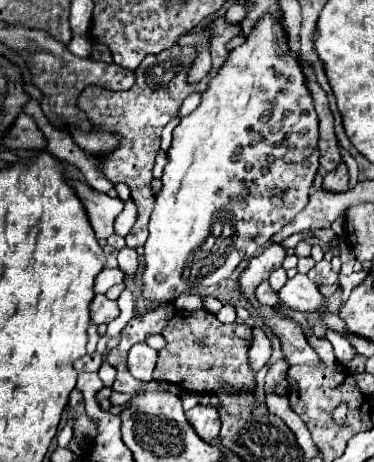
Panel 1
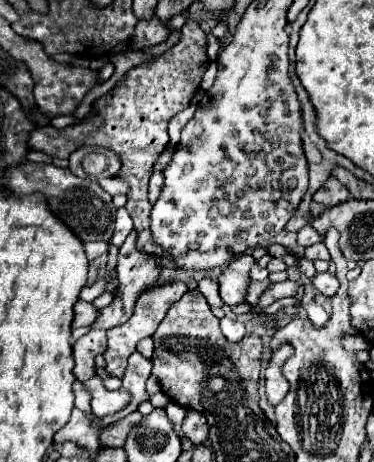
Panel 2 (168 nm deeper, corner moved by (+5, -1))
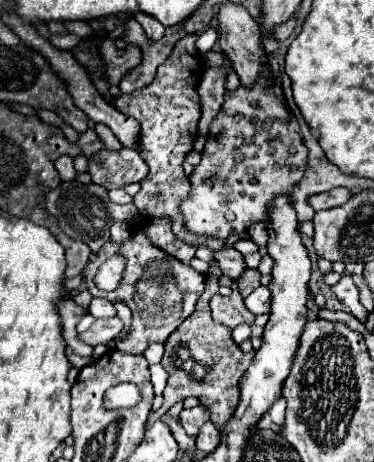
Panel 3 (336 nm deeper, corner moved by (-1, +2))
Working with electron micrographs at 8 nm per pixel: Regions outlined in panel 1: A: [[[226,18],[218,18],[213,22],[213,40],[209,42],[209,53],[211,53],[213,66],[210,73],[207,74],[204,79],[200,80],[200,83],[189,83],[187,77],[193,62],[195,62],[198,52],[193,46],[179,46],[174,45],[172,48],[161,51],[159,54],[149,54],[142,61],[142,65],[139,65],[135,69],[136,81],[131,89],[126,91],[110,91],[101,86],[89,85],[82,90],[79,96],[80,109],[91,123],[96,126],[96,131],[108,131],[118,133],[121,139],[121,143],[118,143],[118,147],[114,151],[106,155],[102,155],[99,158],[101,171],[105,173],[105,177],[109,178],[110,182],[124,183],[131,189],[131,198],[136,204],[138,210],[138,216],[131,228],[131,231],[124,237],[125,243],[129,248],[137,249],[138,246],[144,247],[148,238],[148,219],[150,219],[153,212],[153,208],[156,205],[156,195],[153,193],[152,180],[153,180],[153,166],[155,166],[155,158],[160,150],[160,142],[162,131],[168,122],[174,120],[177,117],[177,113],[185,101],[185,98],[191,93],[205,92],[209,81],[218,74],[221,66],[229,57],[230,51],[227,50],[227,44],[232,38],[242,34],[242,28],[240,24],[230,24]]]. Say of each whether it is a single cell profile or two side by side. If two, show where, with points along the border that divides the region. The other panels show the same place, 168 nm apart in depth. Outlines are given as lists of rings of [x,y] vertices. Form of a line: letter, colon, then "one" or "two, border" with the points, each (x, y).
A: one

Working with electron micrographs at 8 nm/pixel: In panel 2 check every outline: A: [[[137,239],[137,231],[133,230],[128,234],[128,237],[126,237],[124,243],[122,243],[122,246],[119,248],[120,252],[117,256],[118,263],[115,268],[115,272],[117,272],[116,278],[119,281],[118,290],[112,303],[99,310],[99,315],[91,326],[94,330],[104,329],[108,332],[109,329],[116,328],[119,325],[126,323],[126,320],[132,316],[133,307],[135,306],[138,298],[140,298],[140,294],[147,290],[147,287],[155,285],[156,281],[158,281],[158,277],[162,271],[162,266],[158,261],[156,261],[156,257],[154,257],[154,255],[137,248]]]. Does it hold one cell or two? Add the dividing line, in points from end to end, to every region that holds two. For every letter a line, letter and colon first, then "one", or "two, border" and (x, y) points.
A: one

